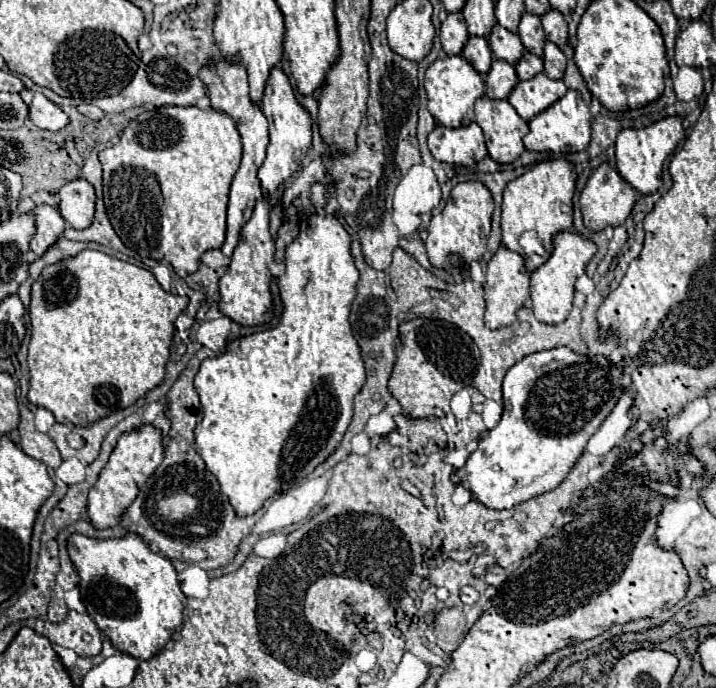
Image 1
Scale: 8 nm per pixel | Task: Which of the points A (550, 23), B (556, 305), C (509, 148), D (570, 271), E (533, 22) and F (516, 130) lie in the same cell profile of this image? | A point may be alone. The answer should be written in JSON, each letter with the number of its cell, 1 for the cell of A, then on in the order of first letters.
{"A":1,"B":2,"C":3,"D":2,"E":4,"F":3}

